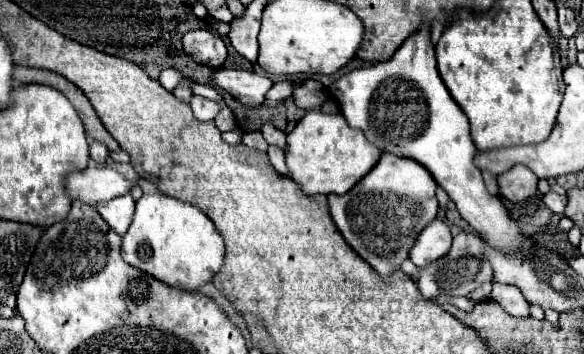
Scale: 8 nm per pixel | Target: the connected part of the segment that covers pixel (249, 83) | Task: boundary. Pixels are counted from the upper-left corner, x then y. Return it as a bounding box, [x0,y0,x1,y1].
[212,68,274,108]

